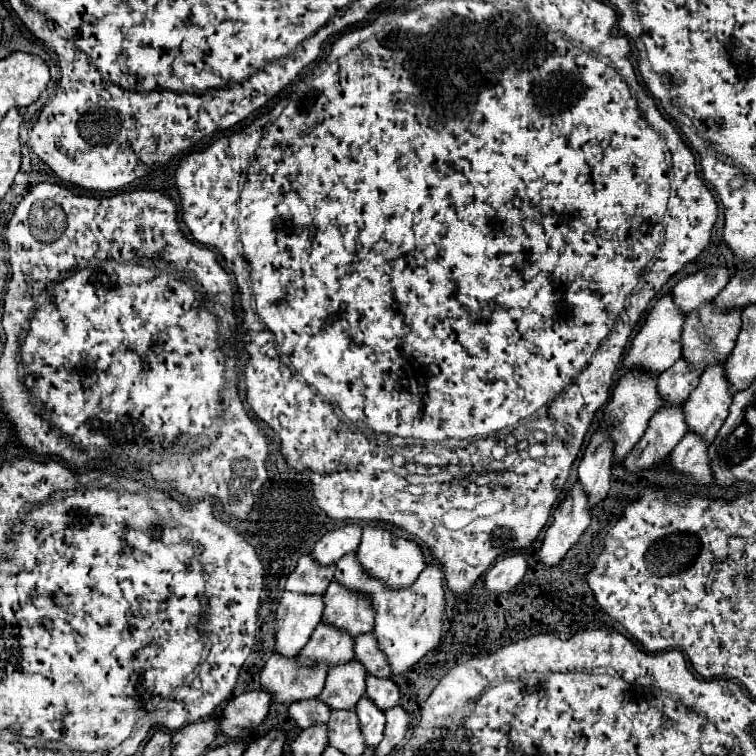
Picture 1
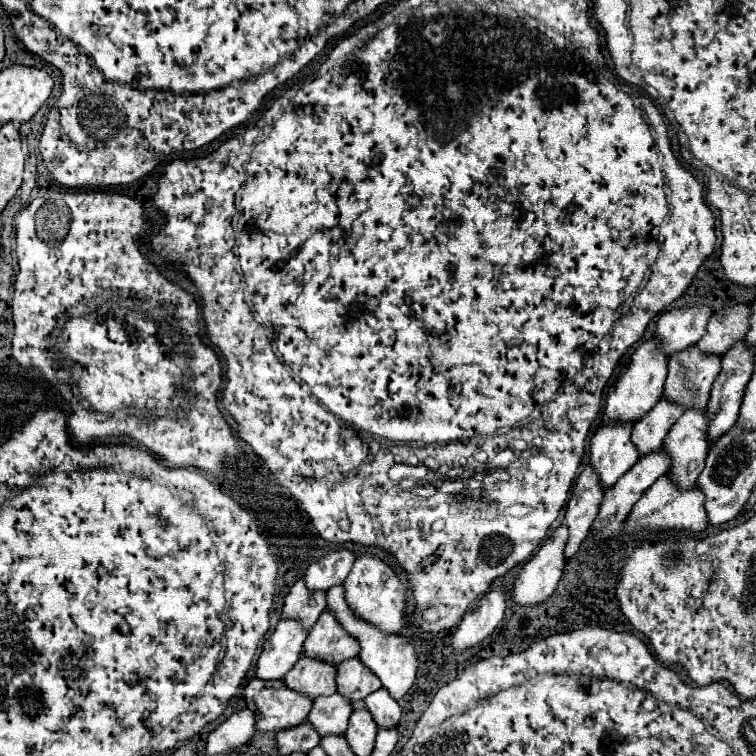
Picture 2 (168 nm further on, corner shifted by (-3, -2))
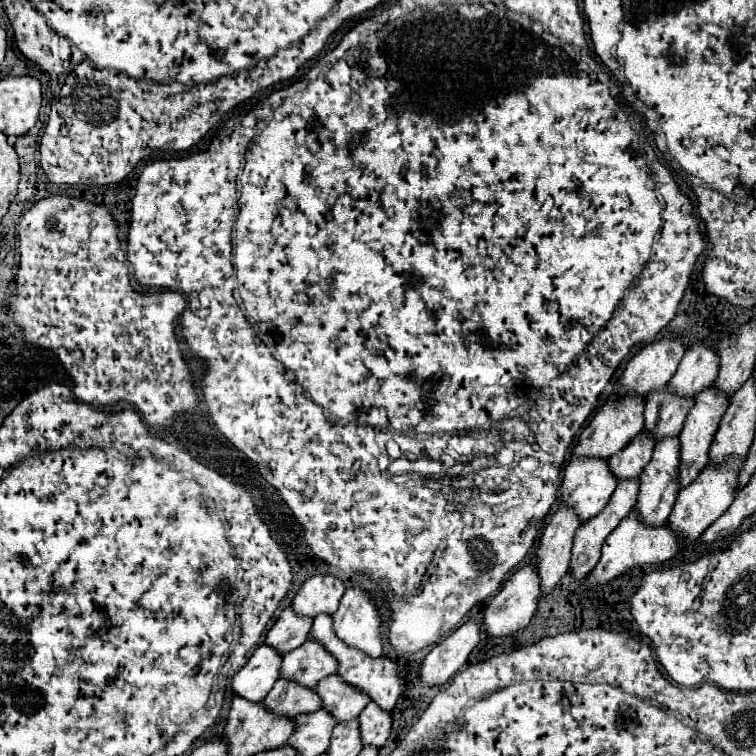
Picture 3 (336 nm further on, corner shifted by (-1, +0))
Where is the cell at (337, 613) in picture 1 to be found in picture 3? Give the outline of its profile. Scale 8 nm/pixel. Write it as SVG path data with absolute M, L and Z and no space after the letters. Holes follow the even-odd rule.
M305 642L299 650L285 654L279 670L279 678L293 680L305 688L315 688L319 680L331 674L335 674L335 658L315 642Z

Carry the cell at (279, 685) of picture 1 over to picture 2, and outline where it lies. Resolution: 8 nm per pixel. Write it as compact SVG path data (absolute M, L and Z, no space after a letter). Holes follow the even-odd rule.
M253 678L247 684L245 700L247 700L247 706L253 712L257 712L257 730L261 730L261 732L277 732L281 728L289 728L289 726L301 724L307 718L309 708L313 704L313 700L309 696L303 696L301 692L295 692L295 690L287 688L283 680L265 682L261 678Z

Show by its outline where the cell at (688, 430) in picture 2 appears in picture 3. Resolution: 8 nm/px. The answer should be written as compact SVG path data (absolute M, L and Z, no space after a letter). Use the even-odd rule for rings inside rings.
M667 438L667 442L659 442L659 446L655 446L653 450L651 462L639 476L639 494L637 504L633 508L633 512L645 526L665 526L679 490L677 466L679 466L679 438Z

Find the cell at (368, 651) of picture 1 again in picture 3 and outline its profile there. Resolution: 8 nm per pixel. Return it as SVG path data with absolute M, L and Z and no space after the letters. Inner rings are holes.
M333 674L323 678L315 692L323 700L323 710L327 710L337 722L355 720L369 704L367 698L357 694L357 690L351 690L351 686L347 686L345 682L339 682L339 678L335 678Z

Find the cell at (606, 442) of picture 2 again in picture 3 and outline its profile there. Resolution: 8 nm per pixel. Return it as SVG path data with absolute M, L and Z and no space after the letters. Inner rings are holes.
M573 458L565 466L561 484L561 502L571 506L581 522L599 514L609 502L617 482L607 470L607 460Z

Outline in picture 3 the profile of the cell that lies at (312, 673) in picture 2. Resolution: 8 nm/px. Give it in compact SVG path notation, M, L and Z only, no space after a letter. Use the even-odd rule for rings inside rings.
M279 680L263 702L265 710L291 720L299 714L311 714L319 710L319 698L315 698L315 690L303 690L303 686L291 686L291 682Z

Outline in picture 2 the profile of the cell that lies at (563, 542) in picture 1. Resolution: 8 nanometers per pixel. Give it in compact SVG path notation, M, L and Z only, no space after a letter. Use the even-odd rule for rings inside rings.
M561 524L519 572L511 592L515 602L533 606L547 600L555 592L565 566L567 540L569 530Z

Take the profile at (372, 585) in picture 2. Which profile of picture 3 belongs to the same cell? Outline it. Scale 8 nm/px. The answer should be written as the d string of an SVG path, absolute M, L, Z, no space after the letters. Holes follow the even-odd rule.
M349 588L333 616L333 632L347 646L361 650L369 658L379 658L383 652L381 618L371 598L361 588Z

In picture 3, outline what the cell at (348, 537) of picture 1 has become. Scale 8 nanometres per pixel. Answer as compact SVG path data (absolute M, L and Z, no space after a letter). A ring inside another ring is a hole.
M313 576L309 578L293 600L293 610L299 616L315 618L319 614L333 616L339 608L339 600L345 586L335 576Z

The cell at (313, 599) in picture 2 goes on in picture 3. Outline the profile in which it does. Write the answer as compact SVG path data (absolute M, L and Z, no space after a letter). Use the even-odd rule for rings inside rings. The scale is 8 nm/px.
M287 608L267 632L265 644L279 654L287 654L307 640L307 630L311 628L311 622L311 618L299 618L299 614Z

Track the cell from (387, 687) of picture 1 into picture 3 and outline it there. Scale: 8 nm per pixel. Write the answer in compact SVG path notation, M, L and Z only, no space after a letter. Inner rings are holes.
M369 702L359 716L359 732L363 746L383 748L391 734L391 714Z

